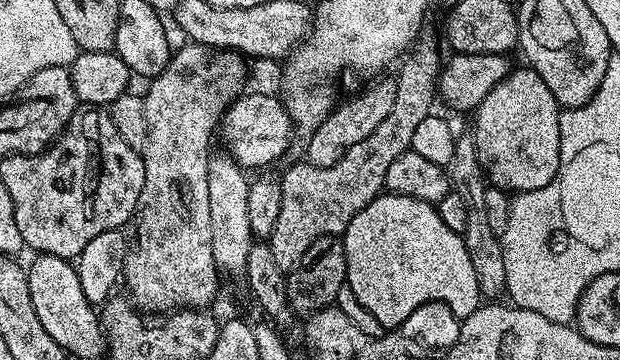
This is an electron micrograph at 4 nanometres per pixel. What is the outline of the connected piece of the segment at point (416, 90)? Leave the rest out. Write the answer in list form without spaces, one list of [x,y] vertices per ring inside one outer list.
[[[421,39],[403,57],[399,65],[400,76],[395,77],[396,97],[394,106],[390,114],[386,114],[386,119],[372,131],[362,142],[357,142],[334,162],[334,166],[314,166],[307,162],[301,164],[292,164],[280,176],[280,185],[282,186],[282,211],[278,214],[278,223],[274,225],[270,237],[270,243],[274,250],[274,262],[285,270],[291,270],[299,264],[302,254],[310,250],[310,246],[318,238],[323,236],[340,236],[348,229],[354,214],[362,210],[372,201],[375,196],[381,195],[385,191],[386,170],[390,170],[390,165],[394,158],[398,158],[404,152],[411,149],[411,139],[414,130],[421,124],[422,119],[426,118],[433,111],[432,98],[435,99],[438,90],[438,81],[440,79],[440,70],[442,67],[442,55],[436,49],[436,44],[432,40]]]

